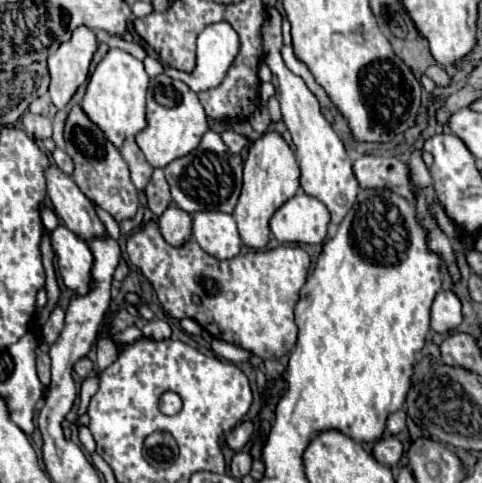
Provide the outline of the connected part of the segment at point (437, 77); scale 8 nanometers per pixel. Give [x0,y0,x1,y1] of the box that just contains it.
[426,65,448,87]

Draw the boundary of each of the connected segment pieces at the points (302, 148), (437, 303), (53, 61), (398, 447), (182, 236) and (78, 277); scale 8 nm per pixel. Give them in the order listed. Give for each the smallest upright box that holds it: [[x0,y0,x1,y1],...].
[[262,7,360,223],[432,291,462,333],[48,27,98,109],[372,435,404,465],[160,205,192,247],[50,225,92,295]]

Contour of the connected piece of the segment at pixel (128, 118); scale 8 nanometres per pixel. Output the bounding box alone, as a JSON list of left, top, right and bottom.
[82,49,150,149]

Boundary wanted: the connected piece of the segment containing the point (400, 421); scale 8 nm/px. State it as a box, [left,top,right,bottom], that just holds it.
[388,411,406,435]

